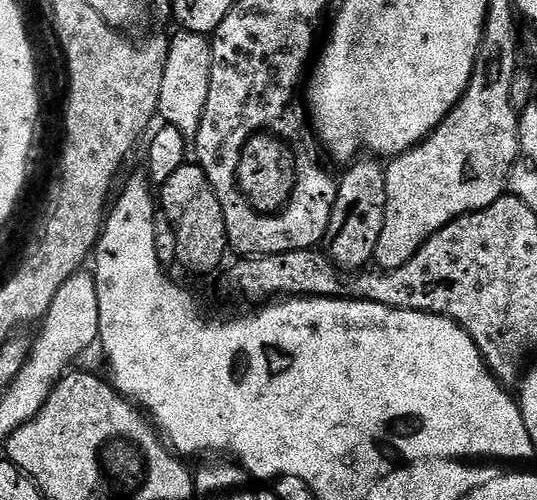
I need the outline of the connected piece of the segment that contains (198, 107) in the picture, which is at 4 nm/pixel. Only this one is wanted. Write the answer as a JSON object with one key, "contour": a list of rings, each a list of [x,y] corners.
{"contour":[[[180,28],[177,29],[176,35],[171,35],[168,43],[168,55],[166,56],[166,64],[162,72],[162,96],[158,96],[158,104],[160,105],[158,114],[167,125],[178,128],[178,132],[182,132],[182,136],[189,140],[194,140],[198,136],[198,124],[202,124],[202,112],[206,112],[206,96],[210,96],[210,68],[212,67],[212,43],[209,35],[199,34],[198,32],[190,32],[189,30]]]}

